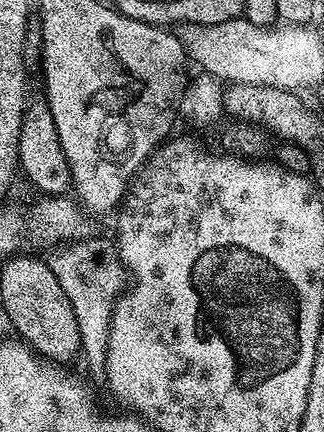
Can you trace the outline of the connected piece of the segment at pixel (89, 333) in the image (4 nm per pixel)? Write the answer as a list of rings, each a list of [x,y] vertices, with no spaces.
[[[102,237],[88,238],[59,248],[48,262],[58,276],[58,283],[66,294],[71,310],[78,323],[80,350],[89,371],[98,376],[105,369],[106,347],[108,346],[109,321],[116,300],[128,285],[128,272],[121,261],[120,253],[113,240]]]

